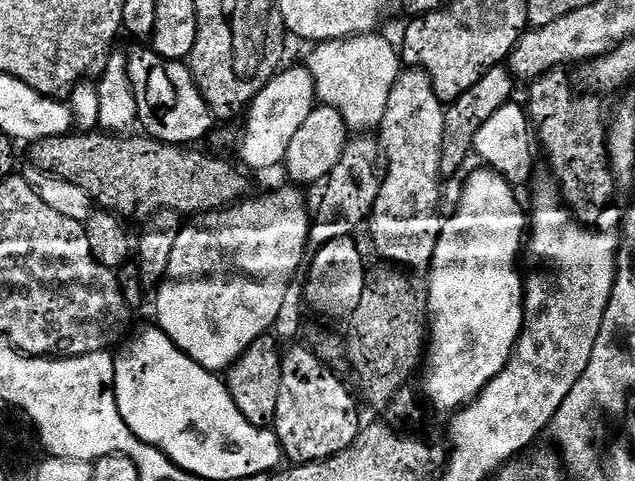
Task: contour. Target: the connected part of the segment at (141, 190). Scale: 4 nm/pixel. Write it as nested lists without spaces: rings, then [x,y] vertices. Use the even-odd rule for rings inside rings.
[[[70,132],[63,136],[51,136],[28,147],[29,158],[33,161],[30,163],[34,170],[65,178],[71,184],[83,188],[83,192],[87,192],[102,211],[116,214],[125,220],[148,220],[160,210],[174,210],[182,216],[204,216],[210,212],[224,210],[242,201],[250,193],[248,180],[224,157],[214,156],[204,149],[197,150],[201,148],[161,142],[158,138],[129,137],[133,136],[118,136],[113,132]]]

